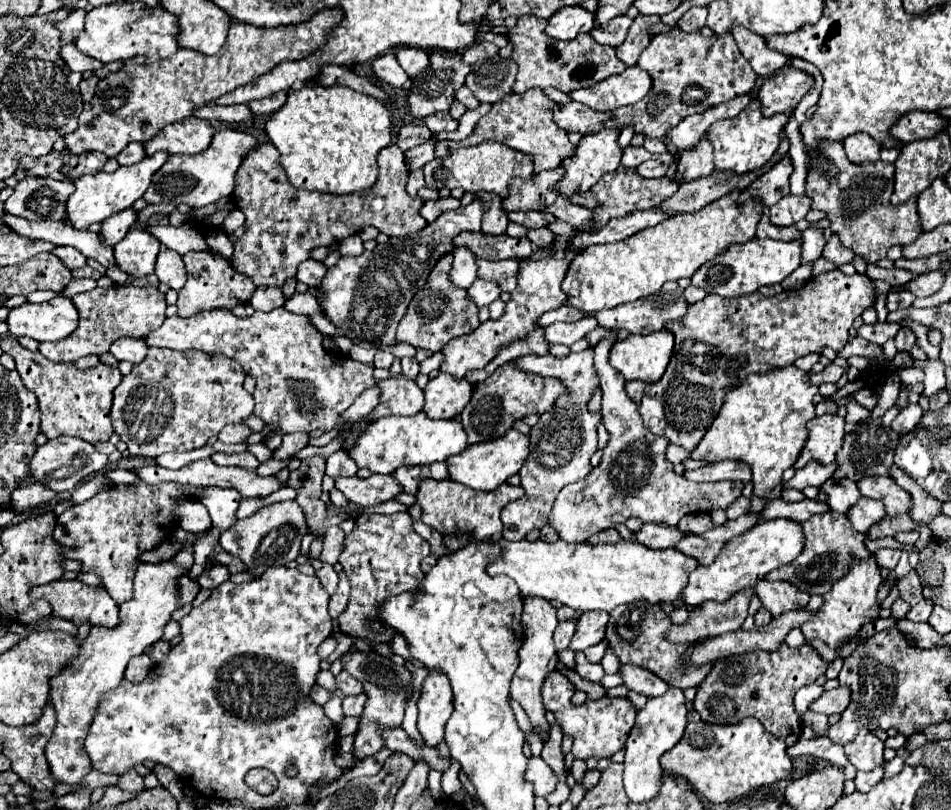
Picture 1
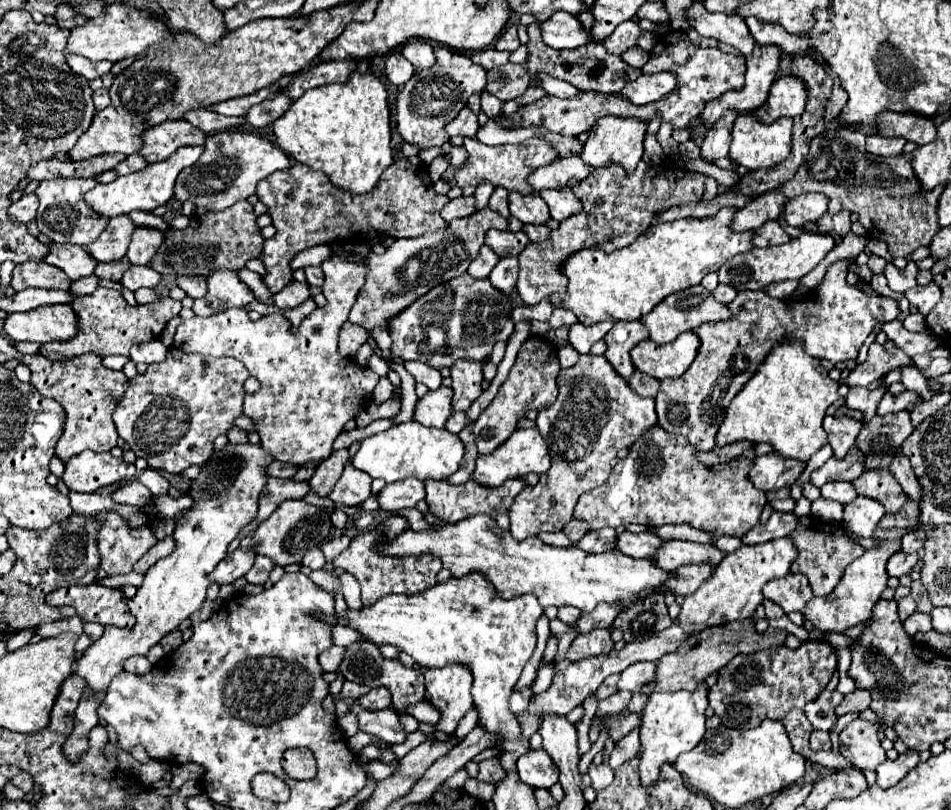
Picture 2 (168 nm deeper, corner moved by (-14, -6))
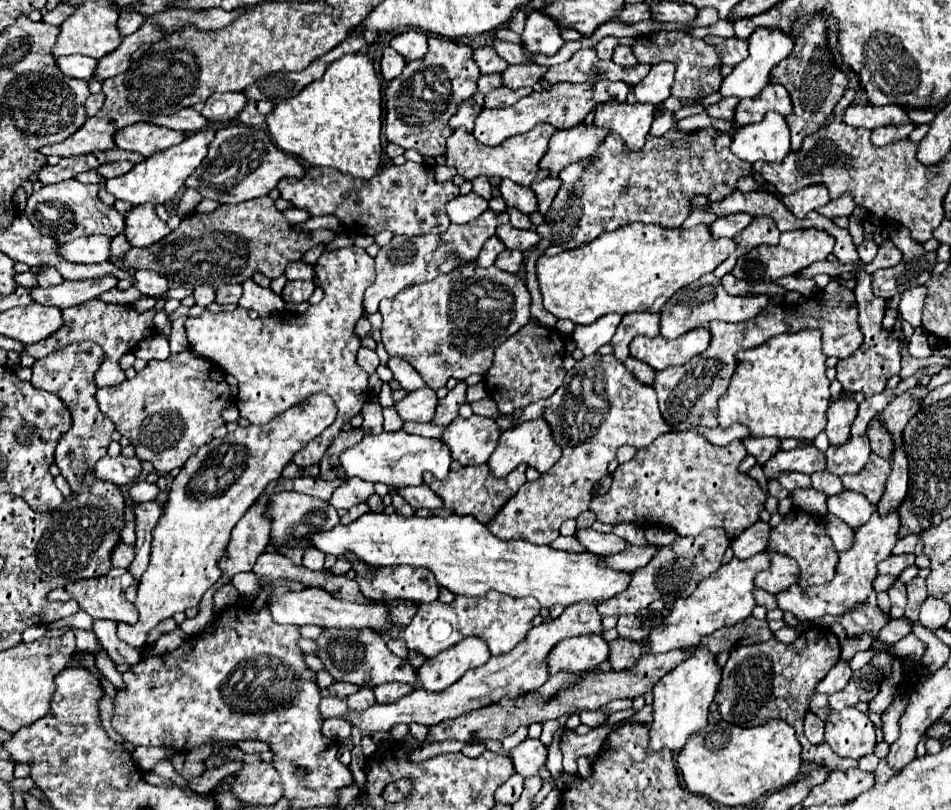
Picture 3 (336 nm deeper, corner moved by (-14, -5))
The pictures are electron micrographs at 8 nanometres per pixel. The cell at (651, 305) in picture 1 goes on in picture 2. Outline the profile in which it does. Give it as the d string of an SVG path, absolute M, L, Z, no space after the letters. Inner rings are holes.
M693 285L693 287L683 289L679 293L667 295L651 313L643 315L641 321L649 329L649 339L663 345L663 343L675 341L681 333L691 331L707 321L723 321L723 319L731 319L731 317L733 317L733 313L729 311L729 307L715 301L711 291L707 291L703 285Z

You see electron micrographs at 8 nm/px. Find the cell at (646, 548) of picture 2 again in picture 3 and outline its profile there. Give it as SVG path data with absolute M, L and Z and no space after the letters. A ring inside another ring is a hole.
M585 528L585 530L579 530L575 532L577 540L589 550L589 552L595 552L595 554L615 554L615 552L623 552L629 548L629 542L615 536L615 534L603 534L603 532L595 532L593 528Z

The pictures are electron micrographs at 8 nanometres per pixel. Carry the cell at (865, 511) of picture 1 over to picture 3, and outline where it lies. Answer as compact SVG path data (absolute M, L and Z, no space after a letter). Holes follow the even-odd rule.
M851 490L827 498L827 508L851 528L863 526L871 518L871 514L877 512L877 506L873 506L865 496L859 496Z

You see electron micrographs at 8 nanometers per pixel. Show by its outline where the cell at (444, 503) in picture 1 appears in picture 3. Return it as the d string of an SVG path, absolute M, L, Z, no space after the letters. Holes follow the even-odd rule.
M483 464L483 466L463 466L459 470L451 470L445 480L435 480L431 472L425 472L423 480L443 500L445 508L453 510L455 514L471 514L481 524L487 524L491 518L495 518L495 514L507 504L507 500L515 496L515 492L527 482L523 464L519 464L507 478L493 478L487 470L487 464Z

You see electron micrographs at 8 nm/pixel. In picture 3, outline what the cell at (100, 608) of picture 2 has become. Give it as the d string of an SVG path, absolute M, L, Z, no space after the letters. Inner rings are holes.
M125 572L119 578L101 576L101 578L91 578L91 580L77 580L77 582L71 582L71 584L65 584L61 588L51 590L51 594L47 594L47 600L75 600L79 604L79 608L85 610L95 620L115 620L115 622L135 624L137 610L129 600L125 600L125 590L135 582L137 580L131 578L129 572Z

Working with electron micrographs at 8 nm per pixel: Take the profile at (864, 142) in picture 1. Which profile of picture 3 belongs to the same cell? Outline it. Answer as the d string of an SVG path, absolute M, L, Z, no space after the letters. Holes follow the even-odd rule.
M915 124L875 128L873 134L871 134L871 144L875 144L875 146L887 146L887 144L893 144L893 142L905 140L913 128L915 128Z

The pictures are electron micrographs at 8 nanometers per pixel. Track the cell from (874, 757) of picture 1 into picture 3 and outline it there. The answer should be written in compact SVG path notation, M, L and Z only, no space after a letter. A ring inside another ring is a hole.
M845 708L841 712L833 710L825 724L825 742L841 758L859 760L873 754L877 744L875 724L867 714L855 708Z

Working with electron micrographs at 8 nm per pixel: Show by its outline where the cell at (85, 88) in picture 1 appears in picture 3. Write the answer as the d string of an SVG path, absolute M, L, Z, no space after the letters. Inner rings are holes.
M91 94L91 96L87 98L87 102L85 102L87 114L89 114L89 116L95 116L95 114L101 110L103 102L105 102L105 96L103 96L103 94Z

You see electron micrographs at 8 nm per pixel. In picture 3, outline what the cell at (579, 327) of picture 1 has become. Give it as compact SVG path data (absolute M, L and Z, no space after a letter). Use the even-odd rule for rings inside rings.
M607 314L607 316L599 318L597 322L589 324L589 326L579 324L573 330L573 340L585 356L595 354L599 350L599 346L603 346L611 340L611 336L615 334L619 322L621 322L619 314Z

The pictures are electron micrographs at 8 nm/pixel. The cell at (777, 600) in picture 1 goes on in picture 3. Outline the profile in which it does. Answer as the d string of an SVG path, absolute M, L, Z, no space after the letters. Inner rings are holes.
M771 552L771 566L759 572L759 576L755 578L755 586L771 594L779 594L783 592L783 588L795 584L797 578L799 578L799 566L795 564L795 560Z

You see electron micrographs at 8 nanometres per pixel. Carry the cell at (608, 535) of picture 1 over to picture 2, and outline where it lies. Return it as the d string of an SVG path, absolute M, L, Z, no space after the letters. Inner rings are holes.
M597 529L597 531L589 531L579 543L577 547L587 551L587 553L605 553L613 549L615 543L615 529Z

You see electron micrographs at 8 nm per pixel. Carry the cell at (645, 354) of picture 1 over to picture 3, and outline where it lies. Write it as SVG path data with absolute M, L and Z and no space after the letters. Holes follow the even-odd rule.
M695 328L695 332L687 332L679 336L679 340L665 340L661 336L647 338L637 336L631 344L631 358L643 360L653 370L663 370L669 366L683 366L691 356L699 356L709 346L711 334L707 328Z

